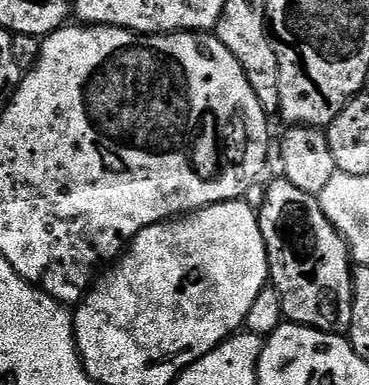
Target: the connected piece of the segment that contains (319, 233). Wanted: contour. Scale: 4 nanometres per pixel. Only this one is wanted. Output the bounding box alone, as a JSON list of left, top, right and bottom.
[258,179,352,334]

